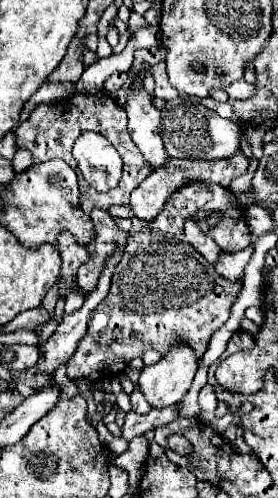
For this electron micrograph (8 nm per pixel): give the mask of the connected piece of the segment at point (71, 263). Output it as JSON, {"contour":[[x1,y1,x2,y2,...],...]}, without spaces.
{"contour":[[61,231,59,235,59,255,63,259,61,265,61,297,65,297,71,291,71,281,77,275,79,265,83,265,89,259,87,247,81,247,73,235,67,231]]}

